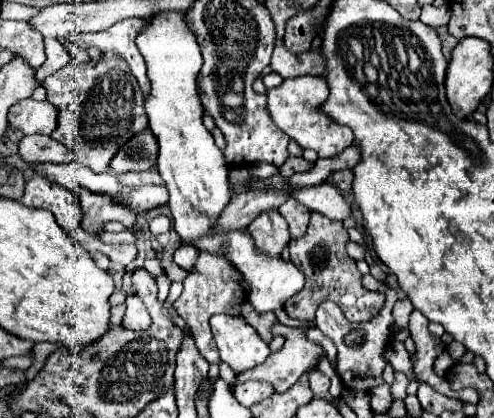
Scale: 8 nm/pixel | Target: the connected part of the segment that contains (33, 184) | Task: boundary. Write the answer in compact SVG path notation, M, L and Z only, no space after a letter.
M31 173L21 201L23 205L49 209L67 233L81 225L81 205L73 191L59 189L59 185L51 185L51 181L47 181L47 177L39 177L39 173Z

